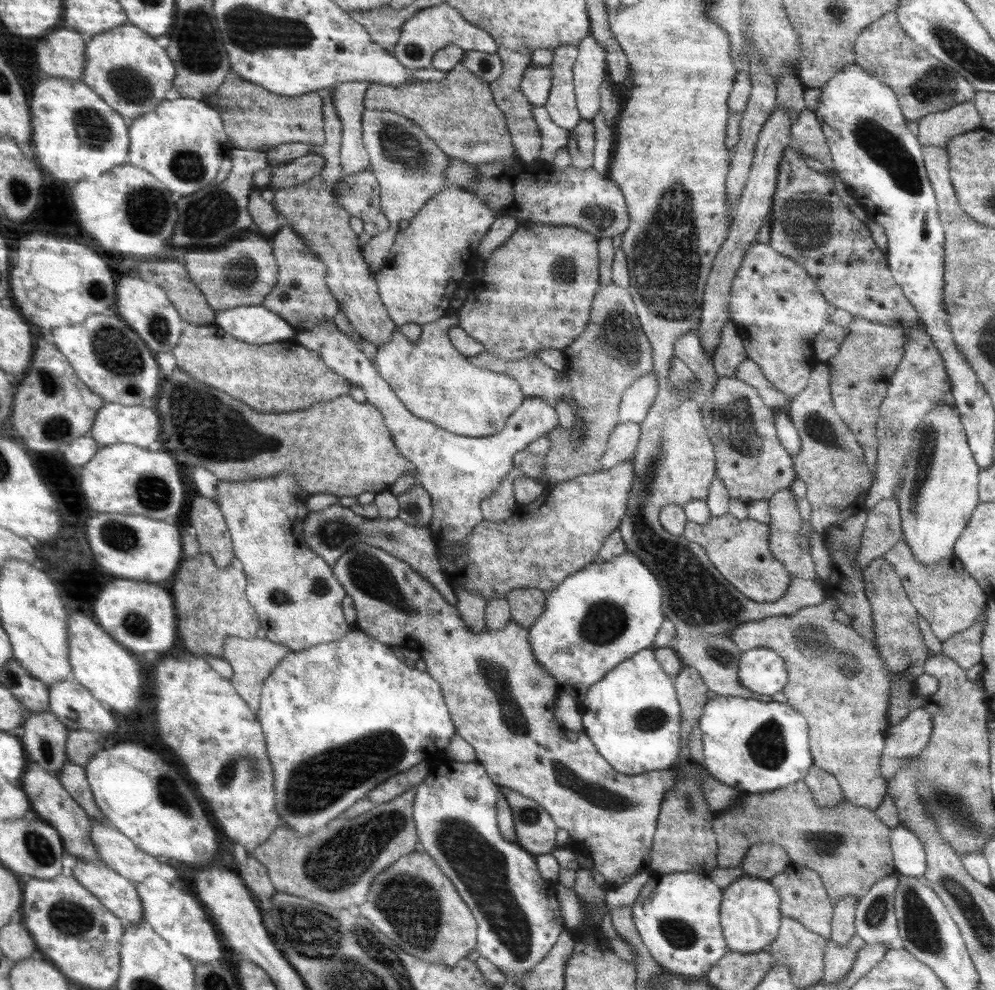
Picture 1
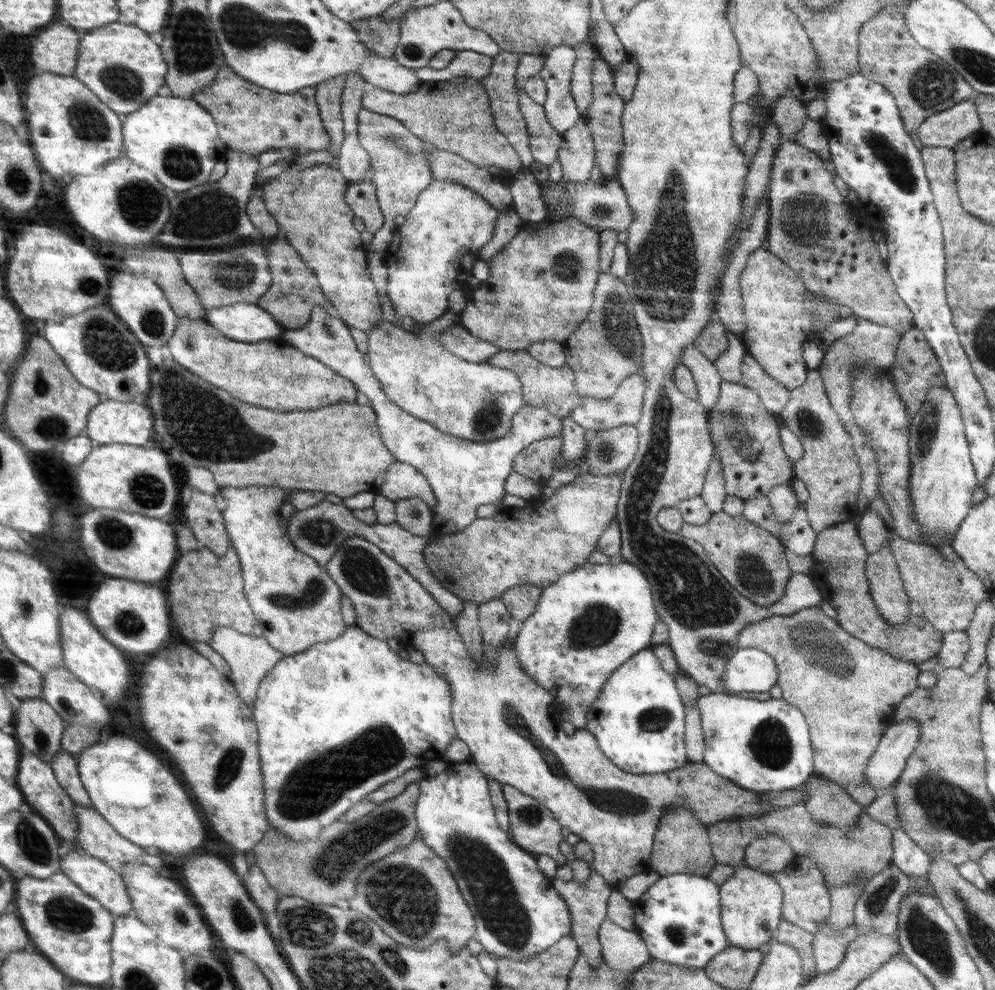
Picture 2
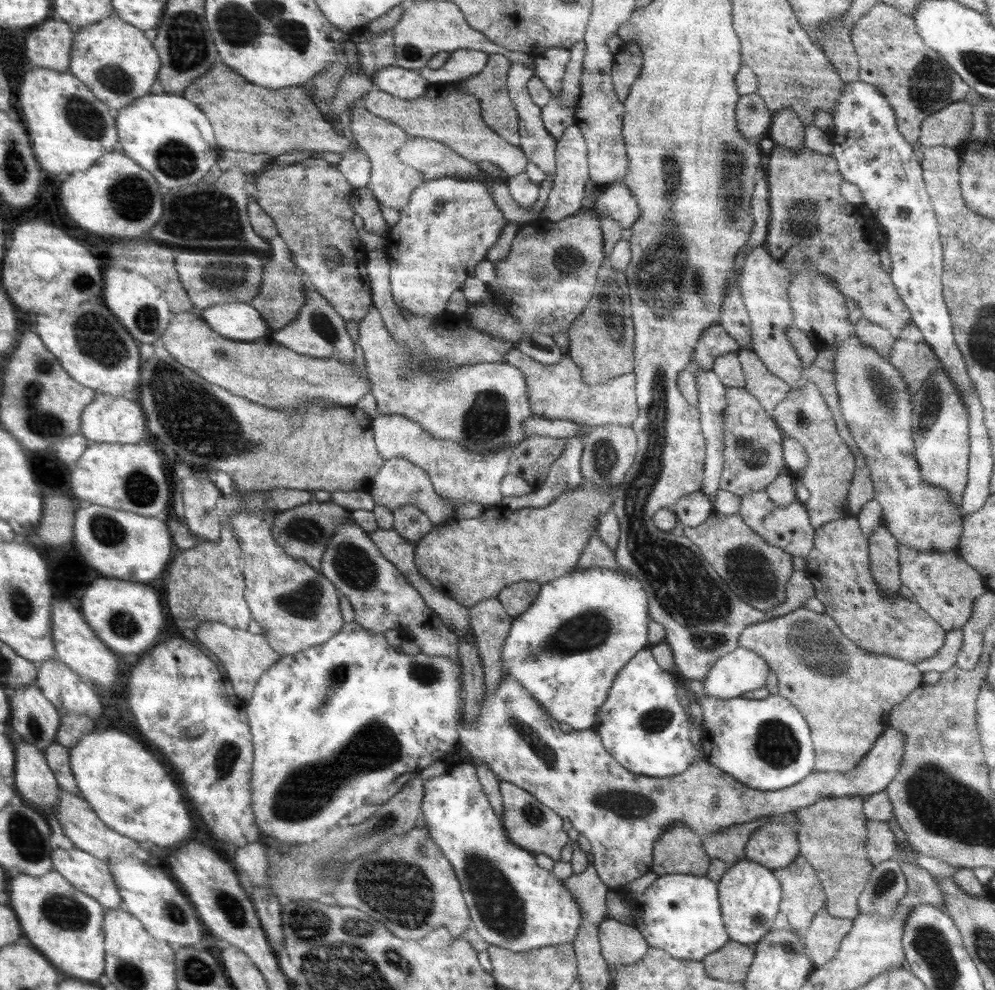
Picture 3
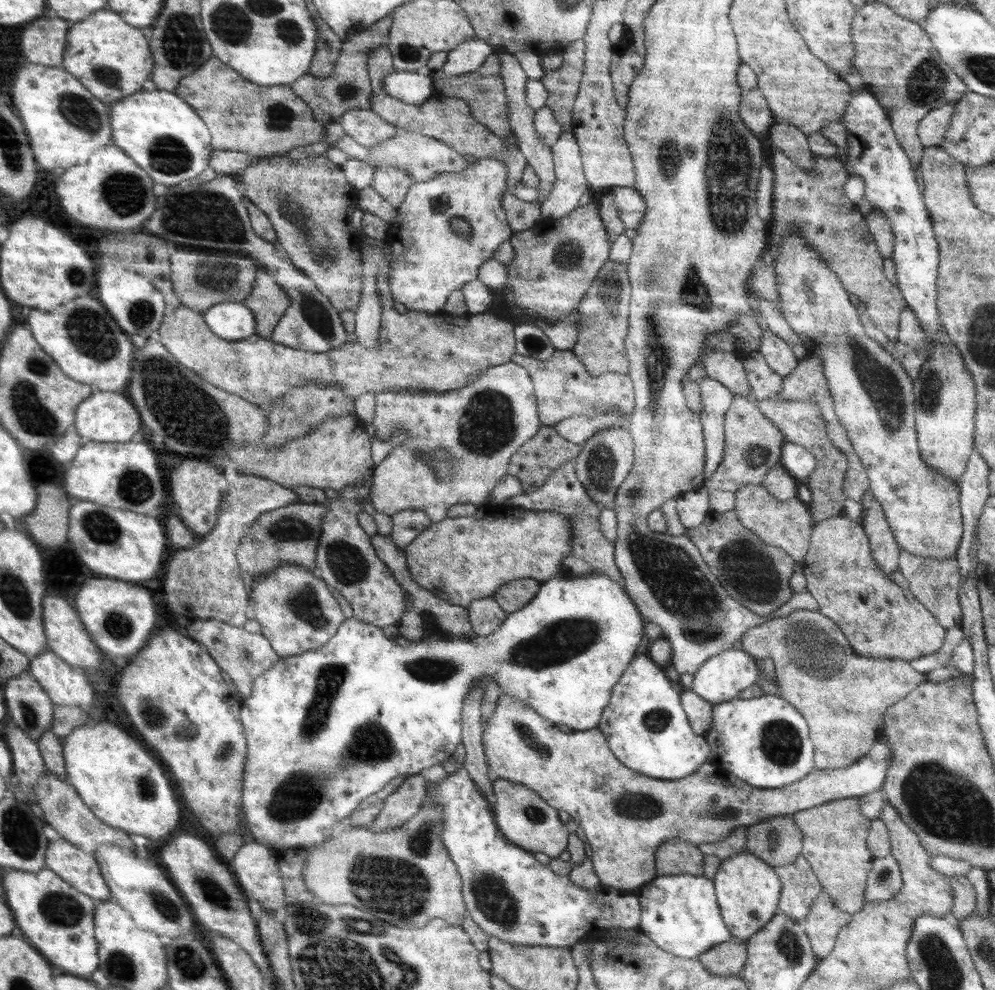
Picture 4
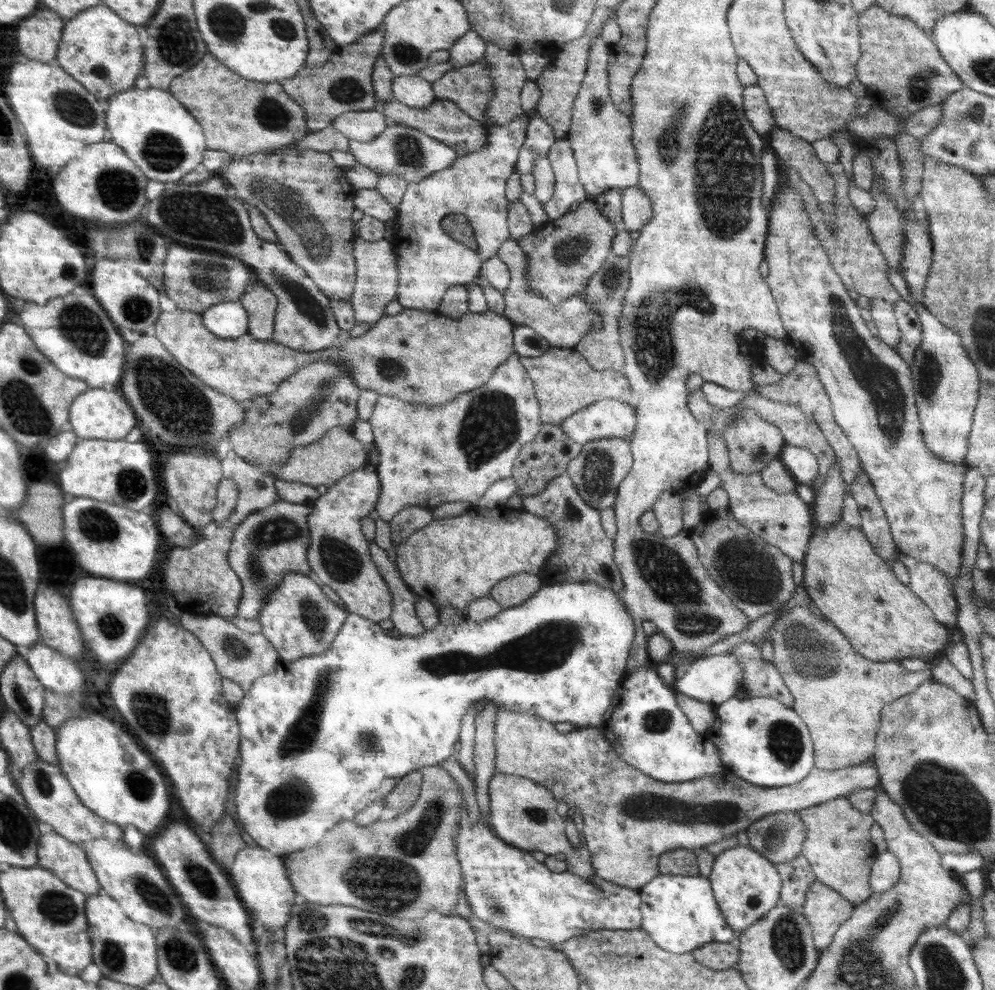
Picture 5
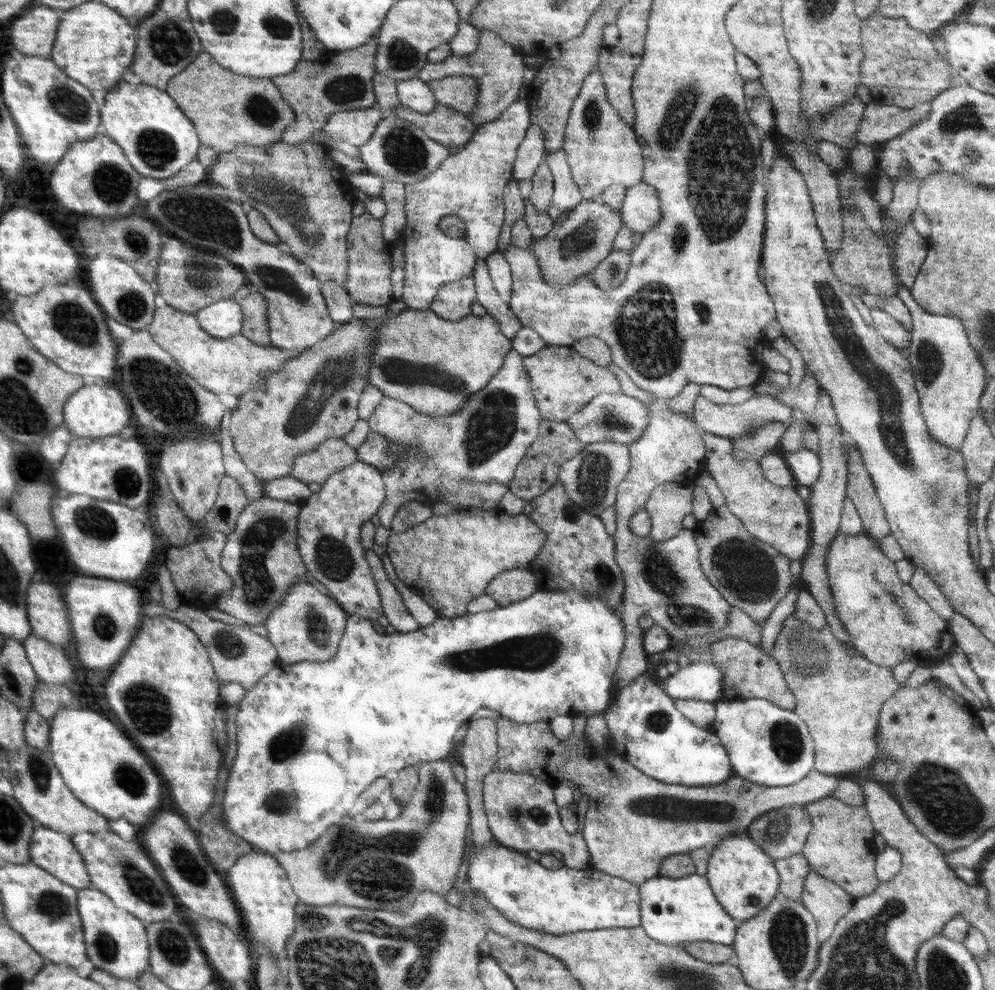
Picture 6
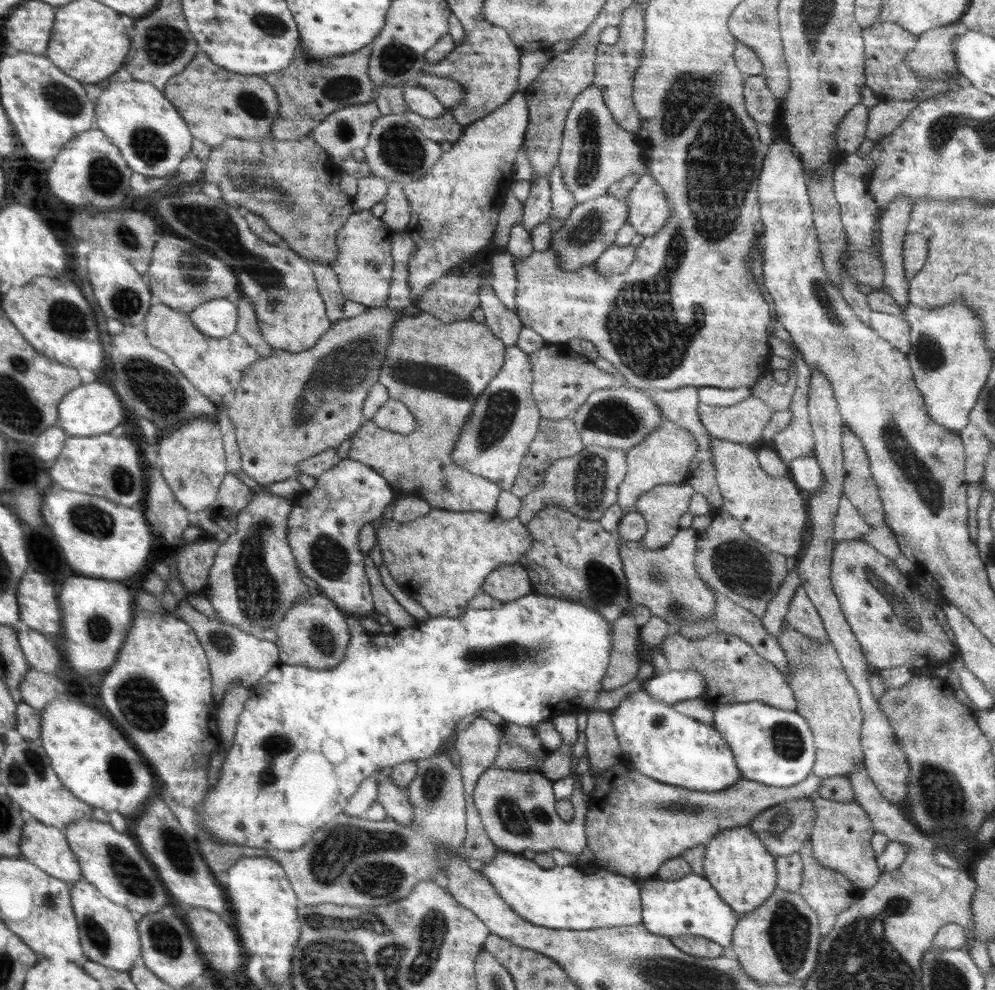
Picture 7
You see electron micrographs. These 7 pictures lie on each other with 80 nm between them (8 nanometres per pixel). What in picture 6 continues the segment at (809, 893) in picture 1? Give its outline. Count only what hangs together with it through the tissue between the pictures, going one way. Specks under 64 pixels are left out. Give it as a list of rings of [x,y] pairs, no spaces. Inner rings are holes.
[[[802,853],[790,858],[775,859],[779,877],[779,892],[786,898],[802,902],[802,891],[809,873],[809,862]]]

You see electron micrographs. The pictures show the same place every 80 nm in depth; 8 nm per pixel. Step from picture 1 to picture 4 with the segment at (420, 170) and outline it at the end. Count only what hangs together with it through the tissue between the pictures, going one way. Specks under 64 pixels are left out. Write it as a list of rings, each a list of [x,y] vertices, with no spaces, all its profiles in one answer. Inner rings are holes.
[[[352,109],[345,112],[338,121],[346,135],[351,136],[366,148],[388,140],[397,131],[392,123],[386,122],[370,109]],[[380,167],[377,170],[377,179],[371,187],[382,196],[382,199],[398,209],[404,203],[404,198],[413,182],[413,178],[401,168]]]

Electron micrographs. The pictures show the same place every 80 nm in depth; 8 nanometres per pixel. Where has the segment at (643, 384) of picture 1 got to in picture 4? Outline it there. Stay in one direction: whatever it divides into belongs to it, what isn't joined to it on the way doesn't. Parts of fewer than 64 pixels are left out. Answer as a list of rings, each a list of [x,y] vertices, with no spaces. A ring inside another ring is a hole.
[[[555,349],[550,360],[538,360],[518,353],[514,353],[511,360],[524,367],[532,380],[542,425],[552,426],[572,416],[594,416],[611,408],[628,414],[628,418],[633,413],[635,392],[628,374],[605,372],[600,376],[590,376],[584,363],[571,350]]]

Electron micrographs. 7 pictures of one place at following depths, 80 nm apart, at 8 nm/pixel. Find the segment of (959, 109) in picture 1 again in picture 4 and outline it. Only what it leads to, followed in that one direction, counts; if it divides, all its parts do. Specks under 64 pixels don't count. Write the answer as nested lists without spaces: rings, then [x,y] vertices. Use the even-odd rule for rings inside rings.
[[[955,103],[943,104],[920,119],[917,135],[925,147],[940,146],[949,127],[953,110],[955,110]]]

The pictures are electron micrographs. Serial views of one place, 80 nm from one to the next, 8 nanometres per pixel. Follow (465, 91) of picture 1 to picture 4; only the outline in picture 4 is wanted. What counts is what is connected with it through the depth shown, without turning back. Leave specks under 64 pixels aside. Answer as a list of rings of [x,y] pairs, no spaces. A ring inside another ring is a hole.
[[[436,91],[434,96],[421,102],[419,105],[409,105],[397,98],[392,98],[386,93],[373,94],[371,96],[371,109],[386,122],[392,123],[410,132],[418,132],[435,138],[448,146],[451,146],[462,156],[474,156],[474,158],[492,158],[503,162],[508,169],[507,190],[514,194],[516,186],[522,183],[525,168],[529,165],[516,145],[509,145],[499,136],[496,136],[488,127],[480,124],[471,113],[468,103],[458,97],[449,97]]]

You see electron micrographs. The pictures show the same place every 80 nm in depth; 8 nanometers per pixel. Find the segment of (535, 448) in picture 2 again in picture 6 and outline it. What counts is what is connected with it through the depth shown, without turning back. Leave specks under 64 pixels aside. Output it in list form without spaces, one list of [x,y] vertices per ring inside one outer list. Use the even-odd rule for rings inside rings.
[[[541,419],[538,436],[526,449],[524,458],[520,459],[516,474],[508,485],[510,492],[524,500],[533,499],[546,492],[557,481],[562,462],[574,458],[583,447],[584,444],[567,421]]]

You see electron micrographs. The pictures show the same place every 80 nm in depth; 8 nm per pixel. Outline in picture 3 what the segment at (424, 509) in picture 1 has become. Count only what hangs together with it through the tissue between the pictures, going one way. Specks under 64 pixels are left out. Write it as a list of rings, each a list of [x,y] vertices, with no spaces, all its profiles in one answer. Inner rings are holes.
[[[402,505],[393,511],[393,529],[407,541],[417,543],[433,529],[434,524],[414,505]]]

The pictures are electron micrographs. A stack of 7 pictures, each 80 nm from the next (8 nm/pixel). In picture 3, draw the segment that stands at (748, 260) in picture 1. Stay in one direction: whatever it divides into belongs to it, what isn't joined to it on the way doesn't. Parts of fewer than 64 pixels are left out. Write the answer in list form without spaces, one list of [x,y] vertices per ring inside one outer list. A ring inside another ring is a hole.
[[[763,245],[753,248],[746,256],[737,285],[752,322],[753,347],[751,350],[758,355],[772,374],[792,387],[794,382],[800,380],[803,364],[784,330],[786,327],[794,326],[788,292],[790,281],[791,274],[768,254],[767,247]]]

